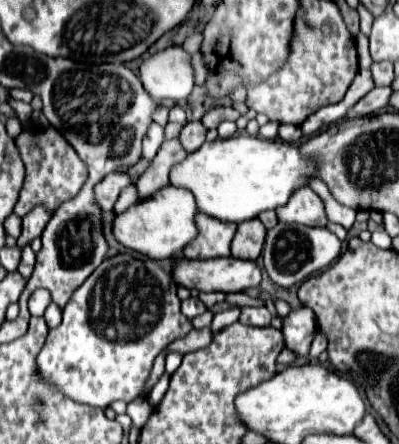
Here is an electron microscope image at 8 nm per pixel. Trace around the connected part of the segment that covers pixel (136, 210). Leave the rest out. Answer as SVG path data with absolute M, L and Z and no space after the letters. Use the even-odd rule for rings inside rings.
M167 186L155 192L155 196L135 202L131 208L127 208L127 212L115 214L113 236L125 248L135 250L143 256L149 256L153 260L179 256L183 246L197 236L195 212L197 212L197 206L191 190Z

